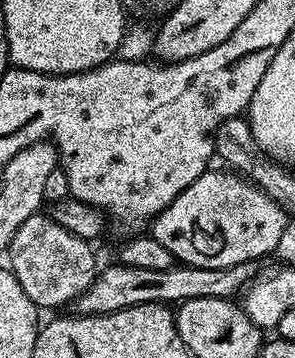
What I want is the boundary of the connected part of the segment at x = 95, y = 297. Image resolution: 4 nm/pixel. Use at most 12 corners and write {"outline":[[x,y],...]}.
{"outline":[[252,261],[164,271],[111,263],[78,296],[79,314],[144,303],[234,299],[259,276]]}

